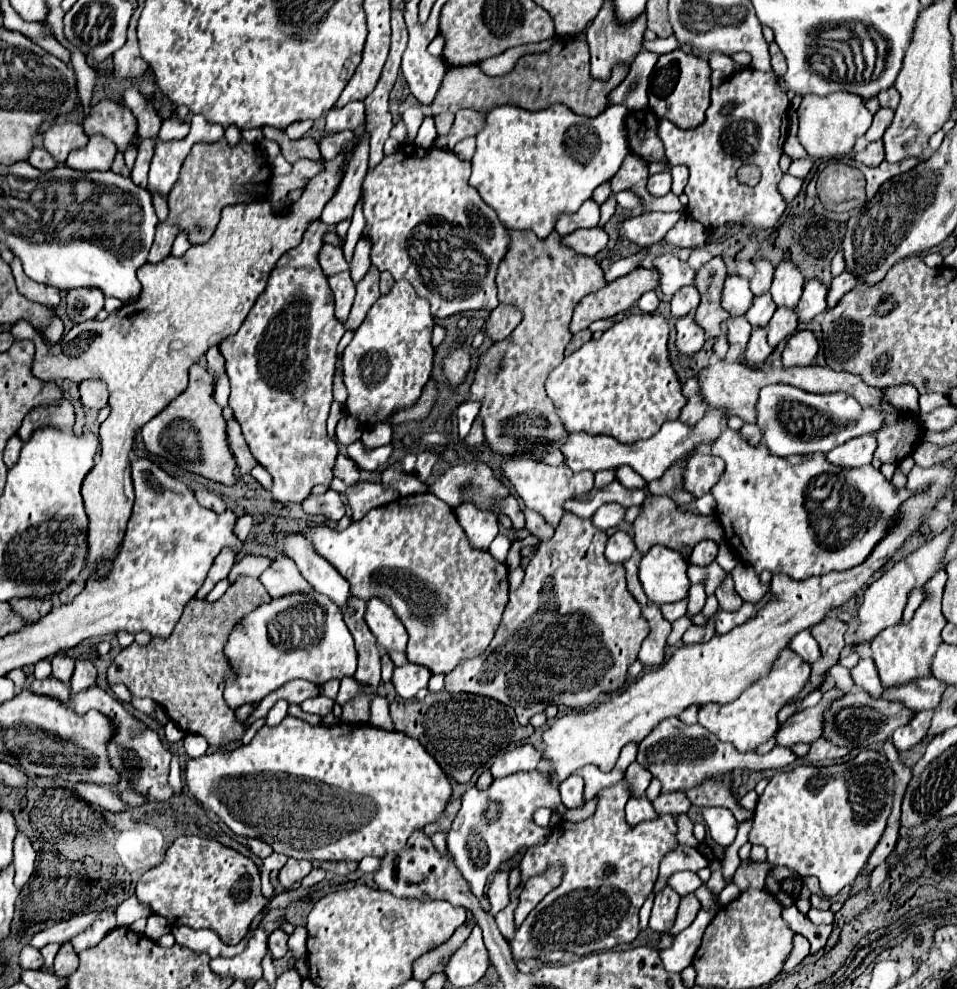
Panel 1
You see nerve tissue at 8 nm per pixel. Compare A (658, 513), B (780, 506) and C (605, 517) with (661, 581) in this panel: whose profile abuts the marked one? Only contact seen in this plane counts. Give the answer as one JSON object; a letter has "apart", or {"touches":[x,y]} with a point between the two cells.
{"A":{"touches":[668,548]},"B":"apart","C":"apart"}

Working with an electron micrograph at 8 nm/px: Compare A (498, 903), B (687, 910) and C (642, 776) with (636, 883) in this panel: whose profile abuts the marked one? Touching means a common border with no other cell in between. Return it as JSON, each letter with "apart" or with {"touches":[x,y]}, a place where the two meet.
{"A":{"touches":[505,906]},"B":"apart","C":{"touches":[629,785]}}

